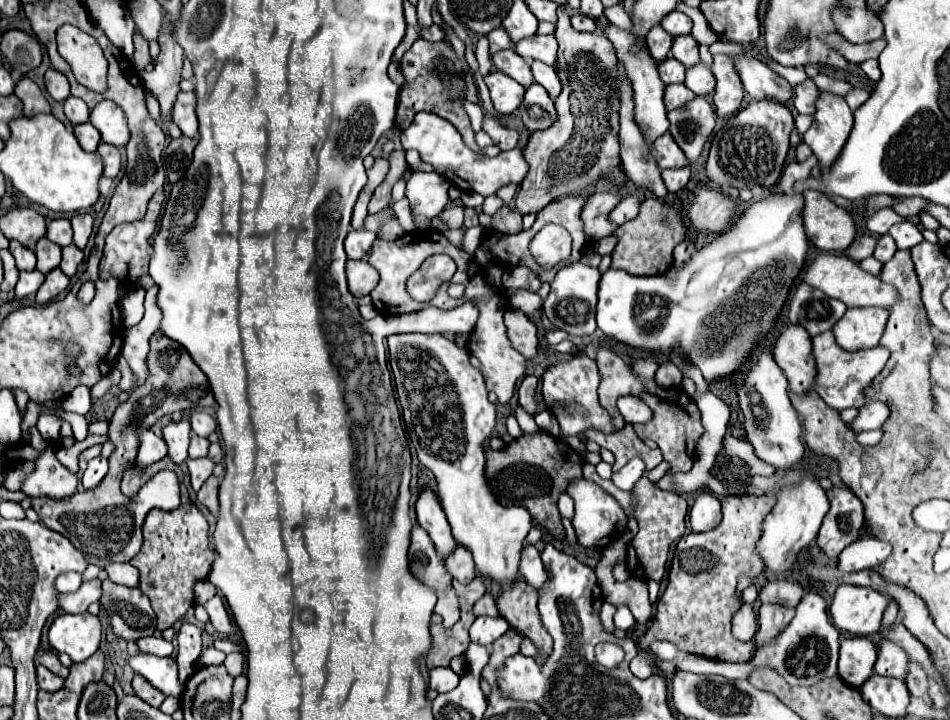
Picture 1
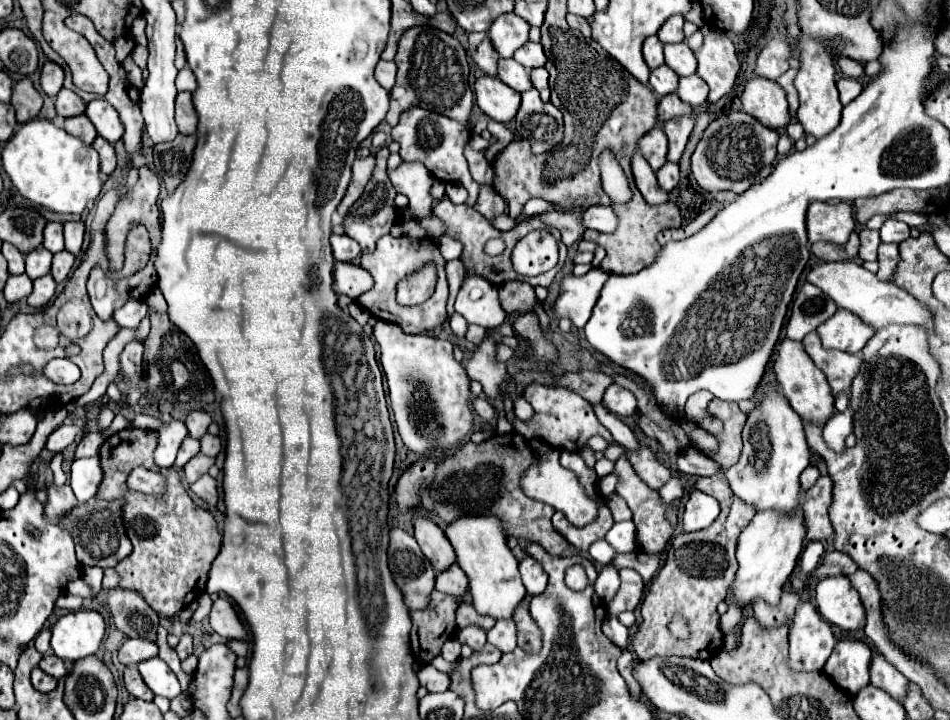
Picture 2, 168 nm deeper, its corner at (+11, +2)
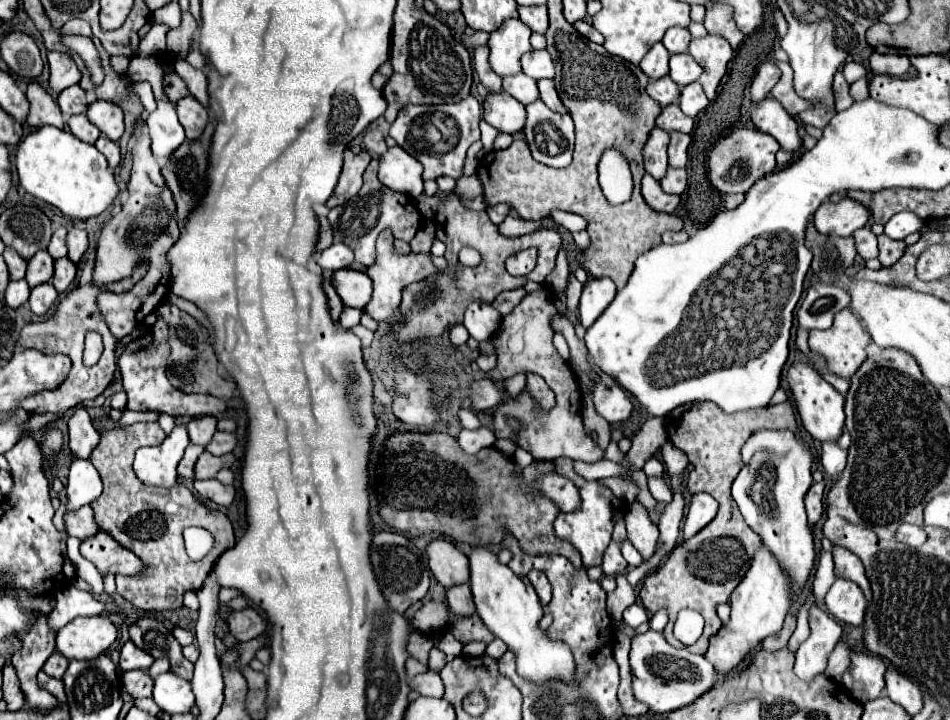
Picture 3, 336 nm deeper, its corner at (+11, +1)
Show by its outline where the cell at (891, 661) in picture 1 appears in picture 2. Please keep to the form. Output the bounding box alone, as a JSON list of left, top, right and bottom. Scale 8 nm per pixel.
[871,655,909,701]

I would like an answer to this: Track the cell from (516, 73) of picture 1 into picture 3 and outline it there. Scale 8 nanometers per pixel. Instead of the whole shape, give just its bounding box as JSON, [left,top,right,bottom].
[503,72,539,104]

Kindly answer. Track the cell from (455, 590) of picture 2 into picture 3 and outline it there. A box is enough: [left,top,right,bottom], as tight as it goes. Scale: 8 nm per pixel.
[447,584,475,616]

